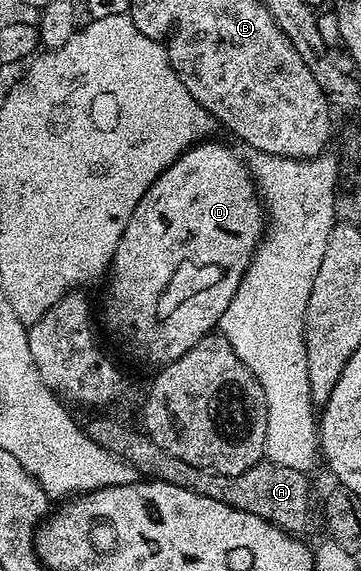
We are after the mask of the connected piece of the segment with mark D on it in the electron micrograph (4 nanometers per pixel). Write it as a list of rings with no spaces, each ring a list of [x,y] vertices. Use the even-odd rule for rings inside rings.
[[[204,140],[192,146],[174,164],[165,168],[165,172],[157,176],[157,180],[153,180],[145,196],[141,196],[137,208],[133,208],[133,216],[129,216],[129,224],[125,224],[125,232],[121,232],[121,244],[117,244],[117,252],[109,267],[111,283],[107,286],[107,326],[141,361],[148,362],[149,365],[155,366],[154,368],[173,364],[173,360],[185,356],[185,352],[189,352],[189,348],[193,348],[197,340],[201,340],[218,327],[225,308],[229,308],[229,300],[233,300],[233,292],[237,292],[249,268],[255,249],[263,241],[265,211],[259,191],[255,189],[255,179],[251,176],[248,163],[244,159],[242,162],[225,143],[211,141]]]

